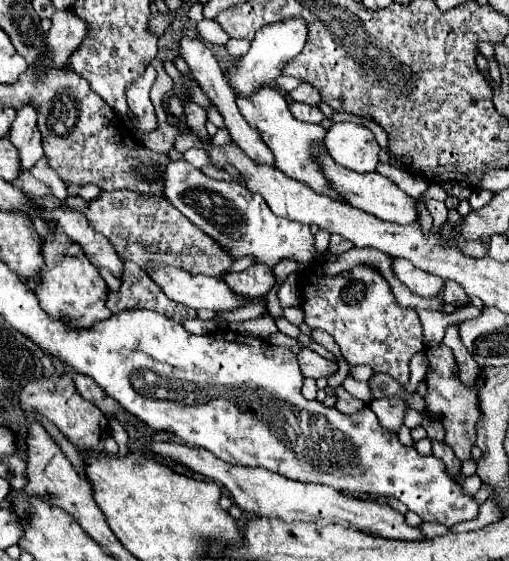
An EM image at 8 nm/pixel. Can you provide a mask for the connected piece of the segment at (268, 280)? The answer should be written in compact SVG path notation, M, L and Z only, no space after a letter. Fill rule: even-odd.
M256 264L242 272L226 274L226 284L234 292L244 292L248 296L266 296L276 284L276 274L270 266Z

